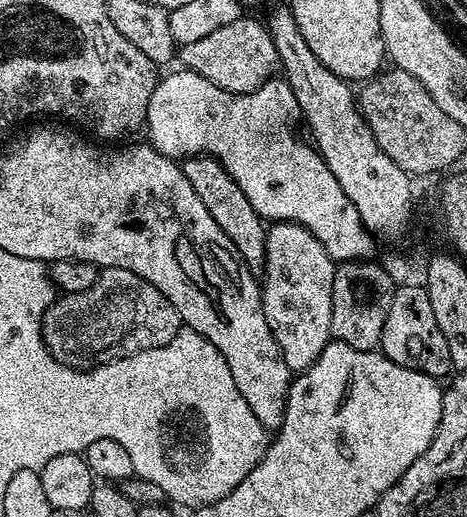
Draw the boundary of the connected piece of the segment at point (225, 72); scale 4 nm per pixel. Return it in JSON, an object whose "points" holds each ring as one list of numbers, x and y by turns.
{"points":[[248,16,234,20,234,24,214,28,214,32,202,36,202,40,194,40,194,44,179,47,178,62,183,69,206,76,206,80,231,94,254,94,262,84,271,83,272,73,280,70,280,57,267,25]]}

